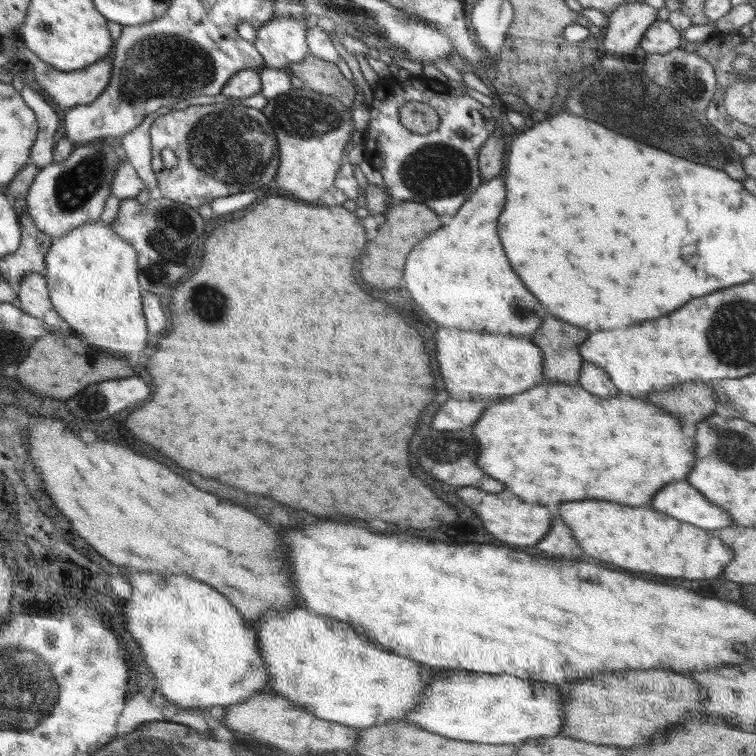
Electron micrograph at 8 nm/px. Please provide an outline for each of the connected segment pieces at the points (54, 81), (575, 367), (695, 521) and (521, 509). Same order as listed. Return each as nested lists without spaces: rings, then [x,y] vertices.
[[[110,56],[79,71],[64,72],[54,66],[34,60],[33,73],[38,86],[63,111],[80,104],[91,104],[104,92],[112,79]]]
[[[545,318],[532,334],[532,341],[544,355],[545,382],[578,385],[581,366],[580,345],[591,332],[566,324],[558,318]]]
[[[686,480],[672,482],[660,488],[654,494],[650,506],[681,522],[706,530],[722,529],[734,524],[726,509],[706,499]]]
[[[460,488],[458,498],[470,506],[482,520],[488,533],[492,533],[496,538],[508,544],[518,544],[518,546],[532,546],[538,544],[552,527],[552,512],[546,506],[540,504],[530,504],[522,502],[518,496],[514,496],[510,490],[504,490],[500,494],[484,492],[480,488]]]

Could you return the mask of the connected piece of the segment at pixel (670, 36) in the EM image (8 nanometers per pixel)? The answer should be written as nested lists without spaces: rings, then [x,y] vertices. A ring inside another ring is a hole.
[[[656,21],[646,30],[640,47],[646,54],[667,54],[681,47],[681,43],[684,42],[681,34],[682,32],[676,30],[668,21]]]

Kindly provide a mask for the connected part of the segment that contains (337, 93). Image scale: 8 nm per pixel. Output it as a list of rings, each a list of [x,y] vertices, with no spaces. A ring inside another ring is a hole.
[[[307,55],[297,64],[290,64],[290,70],[310,87],[310,89],[337,98],[346,107],[354,103],[356,90],[354,83],[348,81],[337,68],[337,64],[320,57]]]

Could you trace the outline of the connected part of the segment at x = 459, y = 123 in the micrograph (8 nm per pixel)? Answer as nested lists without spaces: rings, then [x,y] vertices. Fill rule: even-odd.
[[[417,72],[416,80],[406,79],[401,82],[396,76],[379,78],[373,88],[374,100],[369,105],[370,121],[368,127],[359,135],[363,142],[363,160],[380,172],[390,196],[401,201],[414,201],[425,204],[447,225],[458,212],[462,204],[483,183],[478,169],[479,150],[488,137],[497,133],[494,108],[486,108],[468,95],[462,88],[448,82],[430,79]],[[408,102],[420,102],[432,106],[441,119],[439,127],[432,132],[415,133],[406,130],[399,120],[400,107]]]

